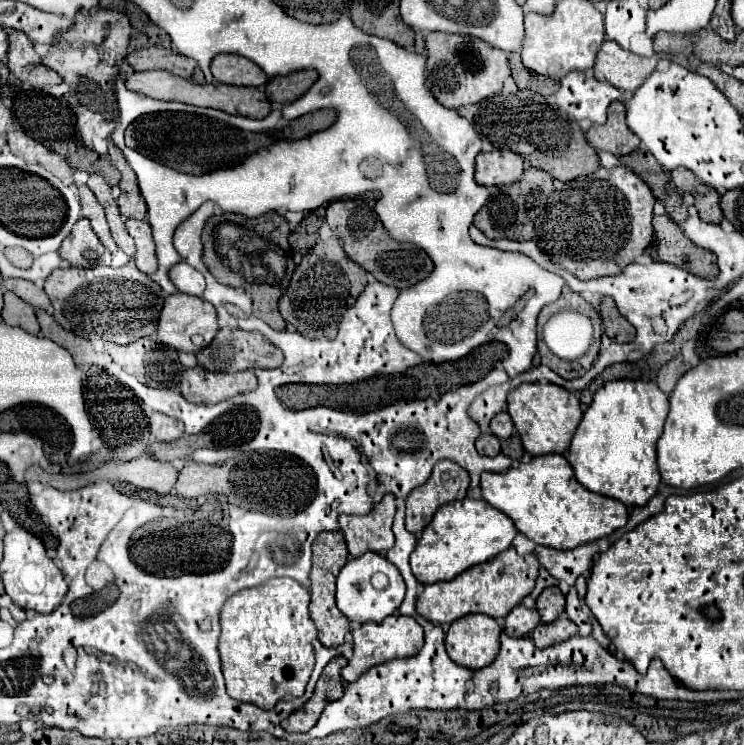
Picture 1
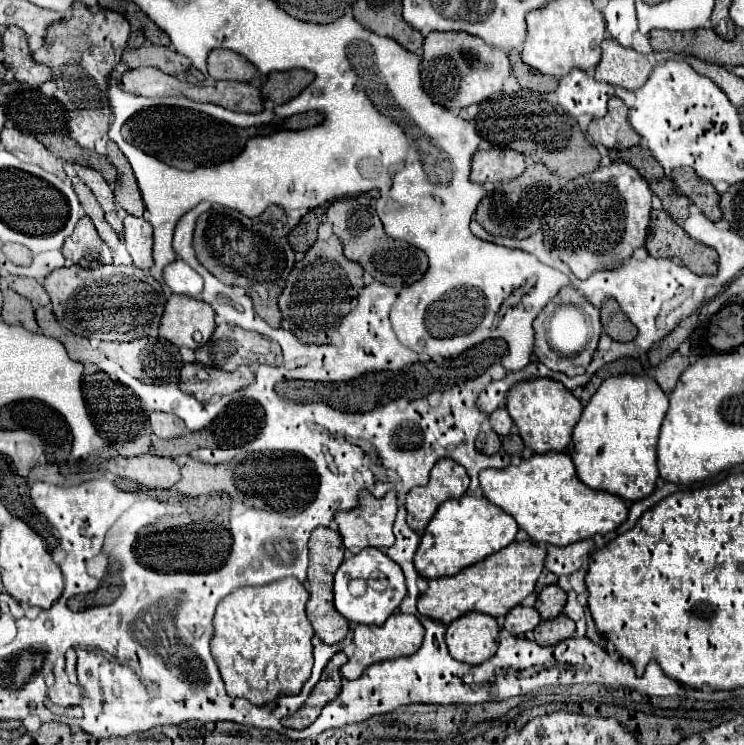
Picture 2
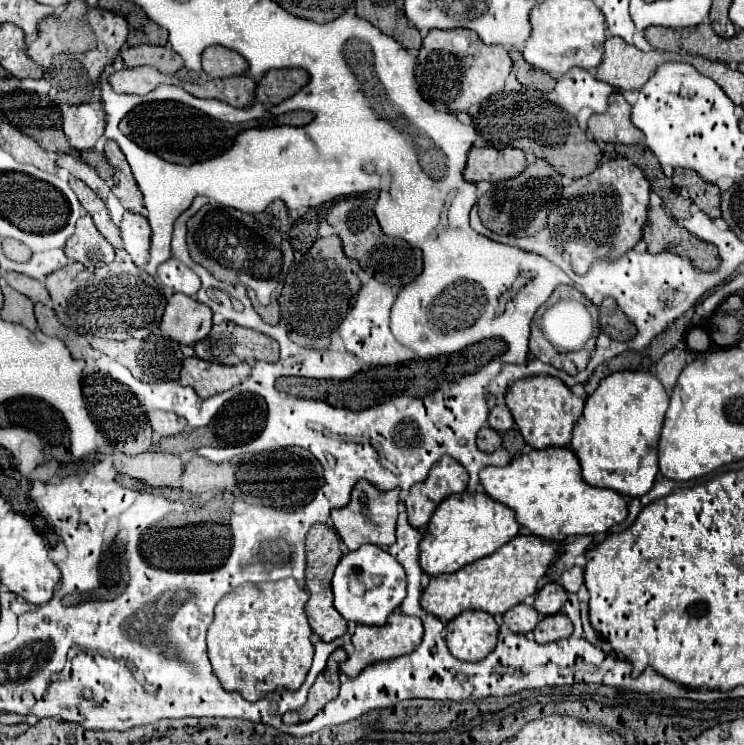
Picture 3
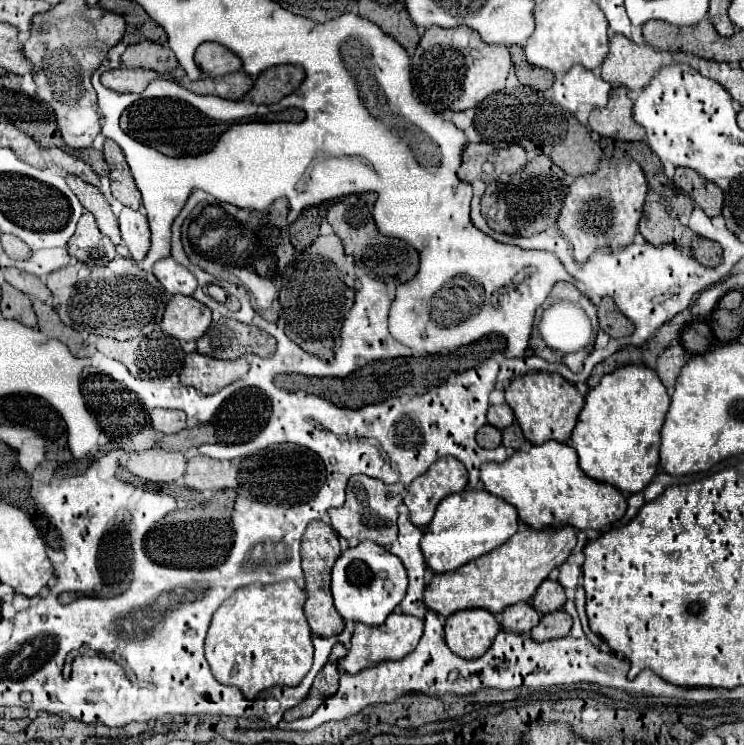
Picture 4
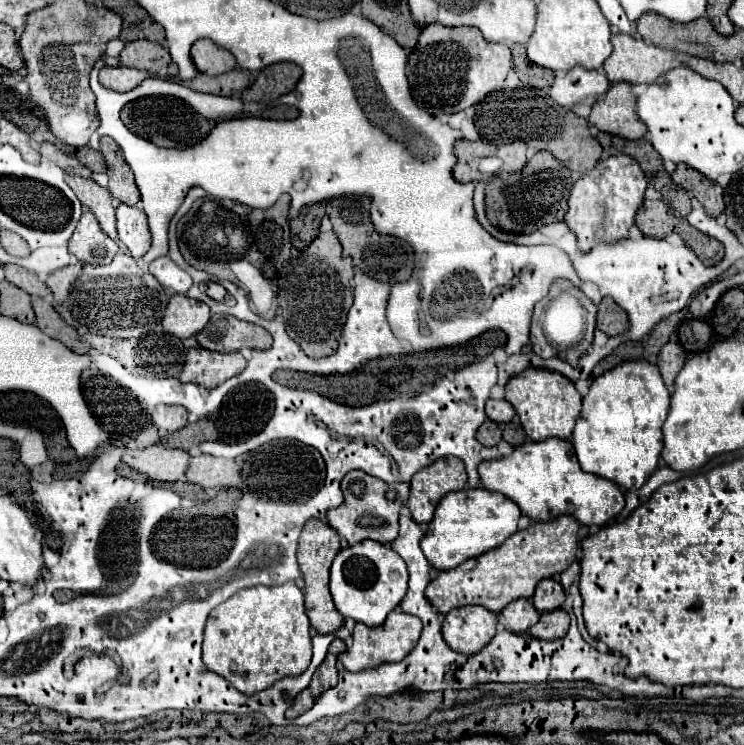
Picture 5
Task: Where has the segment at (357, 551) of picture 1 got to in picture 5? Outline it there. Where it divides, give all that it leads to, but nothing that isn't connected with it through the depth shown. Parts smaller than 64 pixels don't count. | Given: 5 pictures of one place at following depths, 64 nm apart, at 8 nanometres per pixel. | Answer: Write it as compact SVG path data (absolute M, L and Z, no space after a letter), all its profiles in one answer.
M352 470L342 480L344 504L328 510L328 524L348 540L350 546L362 540L376 540L380 544L394 542L398 536L398 512L408 500L408 484L386 484L380 478L368 476L366 472Z

